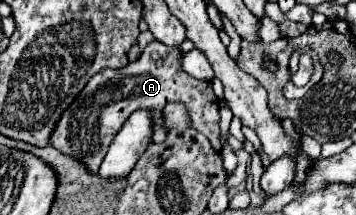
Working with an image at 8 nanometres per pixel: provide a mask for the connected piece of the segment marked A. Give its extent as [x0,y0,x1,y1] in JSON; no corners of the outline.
[50,40,220,172]

